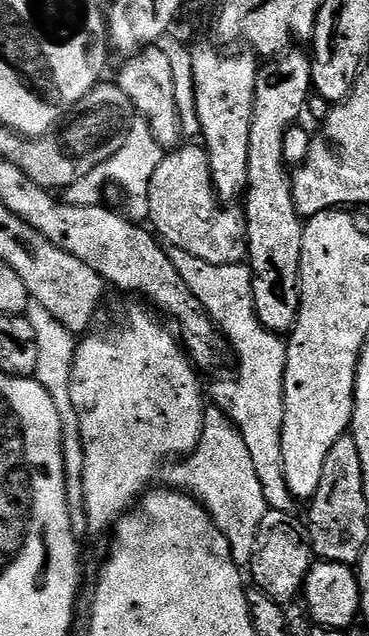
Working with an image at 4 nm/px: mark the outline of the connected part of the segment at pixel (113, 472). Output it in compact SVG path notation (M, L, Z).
M144 309L130 310L121 325L105 333L89 332L83 338L85 341L76 346L70 375L70 403L76 409L80 440L84 442L84 506L92 535L107 534L149 492L160 461L167 457L187 457L196 449L202 435L206 393L200 390L197 370L173 330L171 333L166 326L159 325L157 318Z

